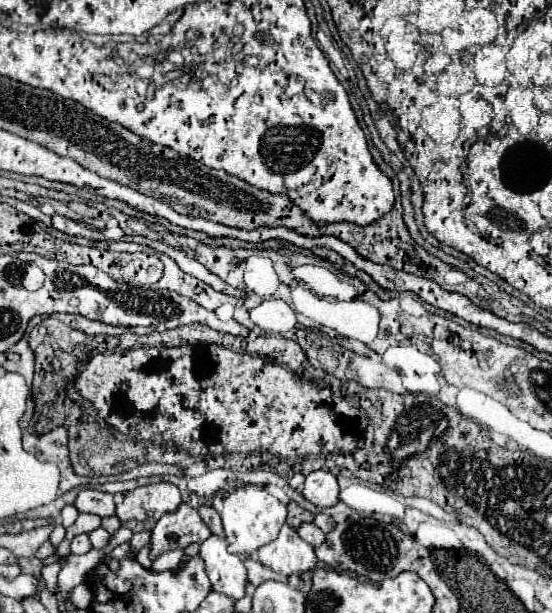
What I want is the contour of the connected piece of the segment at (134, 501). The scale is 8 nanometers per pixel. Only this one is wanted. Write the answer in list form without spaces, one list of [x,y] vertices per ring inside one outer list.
[[[158,482],[158,484],[148,484],[140,486],[124,496],[124,502],[118,504],[116,516],[126,522],[126,520],[158,520],[162,514],[178,510],[182,504],[180,490],[170,484],[170,482]]]

